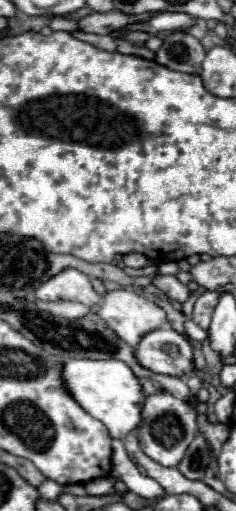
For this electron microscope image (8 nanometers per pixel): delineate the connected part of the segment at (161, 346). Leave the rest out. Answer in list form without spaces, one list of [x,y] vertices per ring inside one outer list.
[[[159,328],[149,332],[135,350],[137,362],[157,374],[185,378],[195,374],[193,346],[185,334],[173,328]]]

